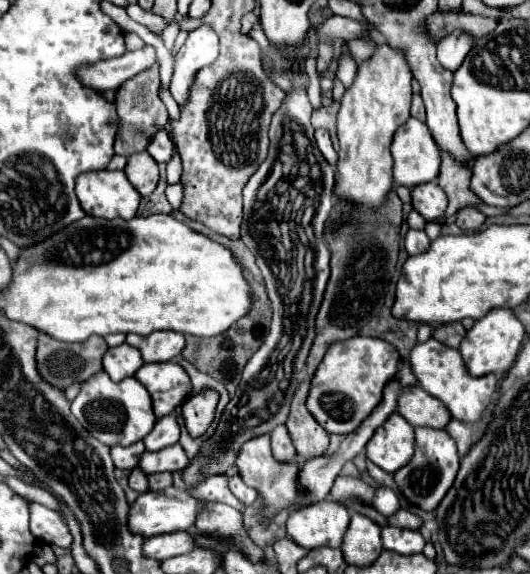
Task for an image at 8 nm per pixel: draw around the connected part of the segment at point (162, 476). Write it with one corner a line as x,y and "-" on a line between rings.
151,473
149,475
149,491
165,491
173,485
173,473

